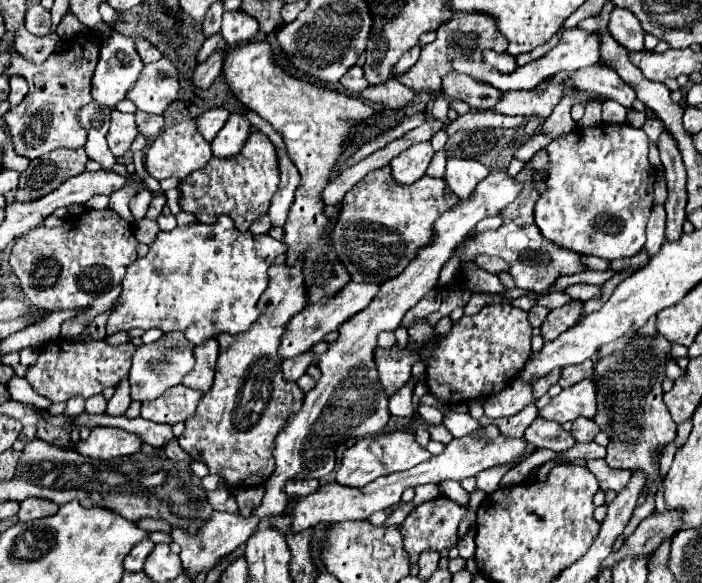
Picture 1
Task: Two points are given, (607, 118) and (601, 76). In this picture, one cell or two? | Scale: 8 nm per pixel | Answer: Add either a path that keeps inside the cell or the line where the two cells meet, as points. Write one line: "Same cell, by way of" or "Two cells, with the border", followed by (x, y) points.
Two cells, with the border (609, 100), (618, 101), (618, 103), (622, 104), (624, 107), (626, 107), (626, 109), (629, 109)

